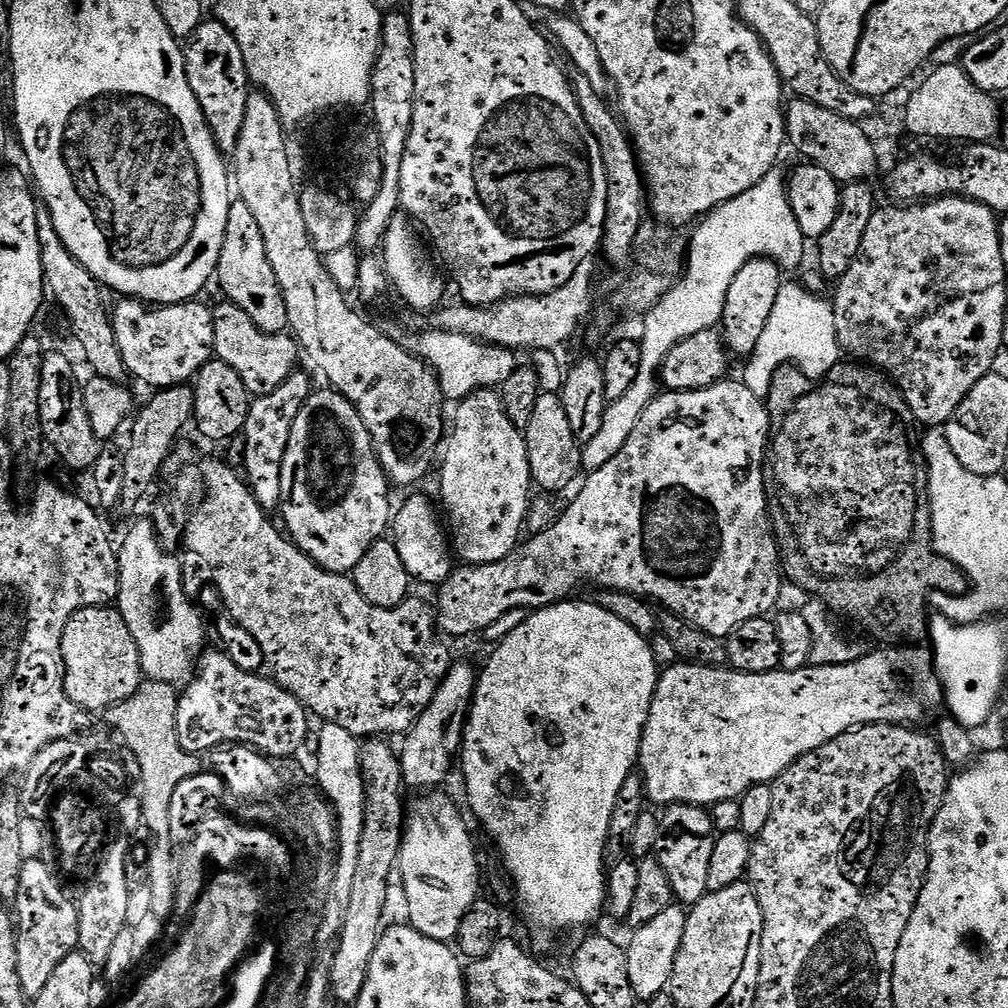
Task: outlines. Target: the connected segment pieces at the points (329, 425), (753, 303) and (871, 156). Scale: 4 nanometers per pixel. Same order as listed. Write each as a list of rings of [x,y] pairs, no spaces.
[[[313,391],[302,408],[298,410],[297,418],[294,419],[293,430],[290,431],[290,442],[286,446],[286,454],[282,462],[282,494],[280,495],[278,512],[284,515],[285,525],[283,524],[283,527],[292,543],[296,544],[314,563],[328,572],[352,574],[355,573],[358,562],[362,562],[366,550],[370,550],[370,546],[374,546],[374,542],[381,539],[389,531],[390,521],[394,515],[394,504],[392,506],[391,502],[388,501],[389,476],[380,465],[379,458],[376,457],[375,448],[371,442],[371,434],[367,432],[358,410],[340,392],[327,391]]]
[[[765,256],[746,262],[746,266],[734,274],[734,282],[730,282],[730,290],[726,294],[722,321],[722,339],[733,357],[747,358],[758,346],[758,338],[762,338],[762,330],[766,322],[770,322],[770,310],[774,310],[774,302],[778,299],[782,283],[780,275],[780,265]]]
[[[792,98],[786,104],[786,140],[801,152],[805,161],[822,166],[841,185],[867,181],[878,172],[874,146],[860,129],[859,123],[840,117],[833,110],[823,109],[814,102]]]

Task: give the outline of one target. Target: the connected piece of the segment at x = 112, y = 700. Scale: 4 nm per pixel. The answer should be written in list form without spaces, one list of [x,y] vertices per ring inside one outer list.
[[[115,607],[78,609],[60,633],[58,656],[61,661],[64,659],[65,693],[78,706],[96,714],[130,698],[140,689],[139,648]]]

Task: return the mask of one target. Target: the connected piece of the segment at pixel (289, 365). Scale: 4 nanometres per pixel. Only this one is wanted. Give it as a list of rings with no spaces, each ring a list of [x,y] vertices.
[[[223,302],[212,308],[212,321],[214,322],[214,353],[215,359],[226,362],[242,378],[246,390],[253,397],[270,394],[276,388],[282,386],[285,379],[295,371],[296,352],[298,356],[298,344],[291,335],[284,332],[263,332],[242,310],[234,303]]]

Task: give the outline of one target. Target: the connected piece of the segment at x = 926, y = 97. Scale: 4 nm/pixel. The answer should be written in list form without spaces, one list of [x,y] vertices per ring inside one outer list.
[[[941,63],[937,72],[927,79],[926,86],[911,98],[906,110],[907,131],[932,140],[991,141],[1000,128],[1000,112],[992,100],[995,99],[976,86],[959,63]]]

